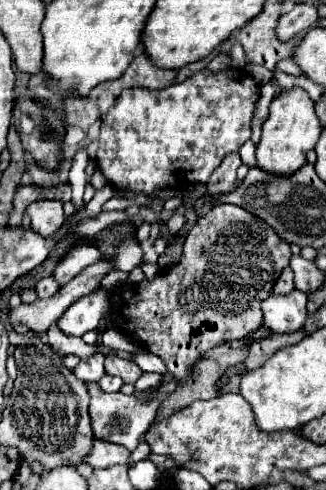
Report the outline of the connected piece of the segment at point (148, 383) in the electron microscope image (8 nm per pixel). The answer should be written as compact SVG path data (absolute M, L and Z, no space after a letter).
M143 372L139 378L137 378L137 382L135 382L135 390L137 392L147 392L147 390L153 390L153 388L157 388L159 384L163 382L163 376L161 374L155 374L155 372Z

